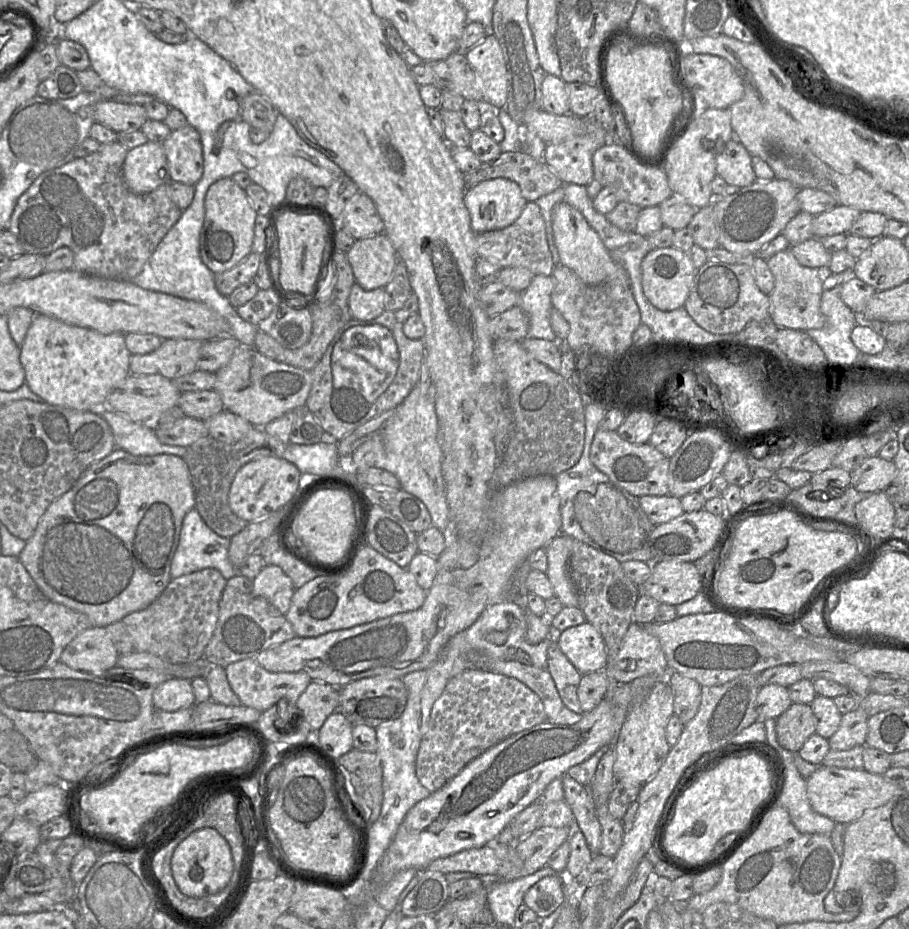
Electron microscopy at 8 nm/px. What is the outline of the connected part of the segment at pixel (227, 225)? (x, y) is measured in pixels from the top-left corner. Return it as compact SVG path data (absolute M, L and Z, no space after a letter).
M232 177L214 182L205 196L205 219L200 232L199 251L203 263L214 273L221 273L239 264L252 252L257 213L245 189Z

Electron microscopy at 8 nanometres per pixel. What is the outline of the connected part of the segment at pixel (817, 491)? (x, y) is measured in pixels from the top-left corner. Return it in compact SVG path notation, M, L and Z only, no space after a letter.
M831 466L813 473L809 480L813 487L813 496L818 499L830 499L840 496L851 485L851 472Z

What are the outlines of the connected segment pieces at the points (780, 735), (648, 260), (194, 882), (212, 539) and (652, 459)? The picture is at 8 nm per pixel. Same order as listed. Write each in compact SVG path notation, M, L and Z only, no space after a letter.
M792 703L776 719L776 733L779 744L798 753L806 741L816 733L817 719L811 704Z
M675 247L653 249L645 256L641 265L643 292L651 304L661 311L684 307L697 270L682 250Z
M214 828L199 829L176 847L171 859L171 870L183 894L195 898L215 894L226 887L232 878L234 860L231 847Z
M196 508L190 510L183 520L180 542L172 560L170 570L172 579L206 568L214 568L220 571L226 580L229 580L239 574L239 569L231 563L228 557L229 548L230 538L216 534L205 523Z
M598 429L595 433L590 459L609 479L636 497L669 494L669 458L649 442L634 444L622 439L616 431Z

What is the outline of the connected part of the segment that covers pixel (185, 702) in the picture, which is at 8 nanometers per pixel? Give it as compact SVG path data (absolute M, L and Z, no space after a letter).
M170 678L161 683L153 692L155 710L174 712L179 709L193 707L195 696L191 680Z

